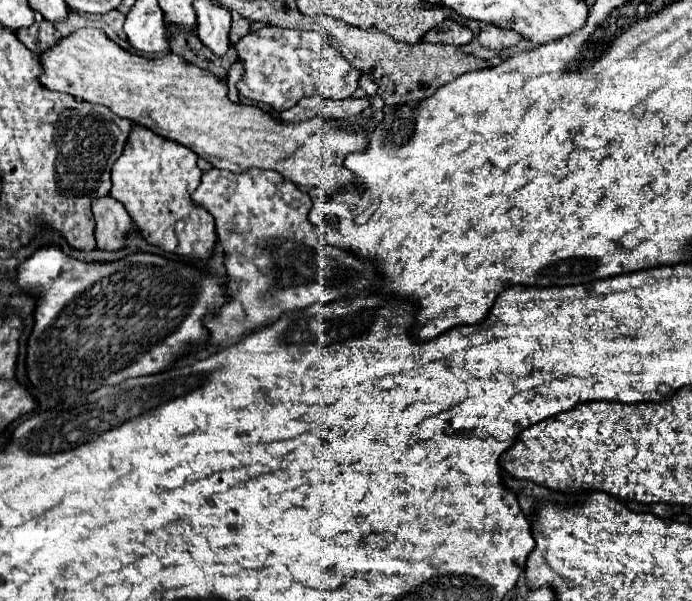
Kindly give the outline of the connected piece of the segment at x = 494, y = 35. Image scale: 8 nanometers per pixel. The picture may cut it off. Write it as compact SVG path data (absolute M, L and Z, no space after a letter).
M484 24L478 40L488 50L506 50L506 48L518 46L522 36L518 36L518 32L514 32L514 30L504 30L504 28L498 28L492 24Z

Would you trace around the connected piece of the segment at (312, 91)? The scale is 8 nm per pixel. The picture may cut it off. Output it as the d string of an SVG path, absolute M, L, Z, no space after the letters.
M264 26L246 34L238 44L238 58L244 62L244 78L238 82L238 92L254 102L272 106L276 112L288 110L304 96L350 98L358 88L360 72L352 68L338 50L328 44L322 32L302 32Z

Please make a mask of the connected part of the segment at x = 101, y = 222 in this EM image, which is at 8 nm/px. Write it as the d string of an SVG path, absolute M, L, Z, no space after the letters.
M112 196L92 200L92 214L96 220L96 244L104 250L120 250L124 234L132 228L132 218L124 204Z

